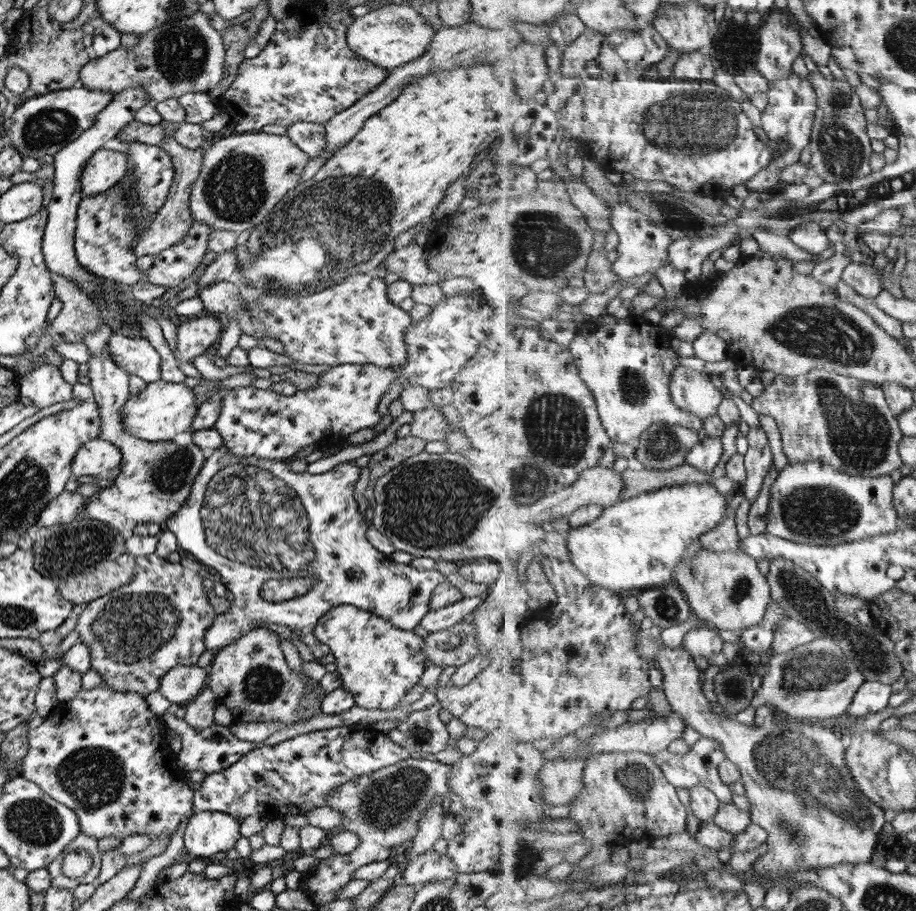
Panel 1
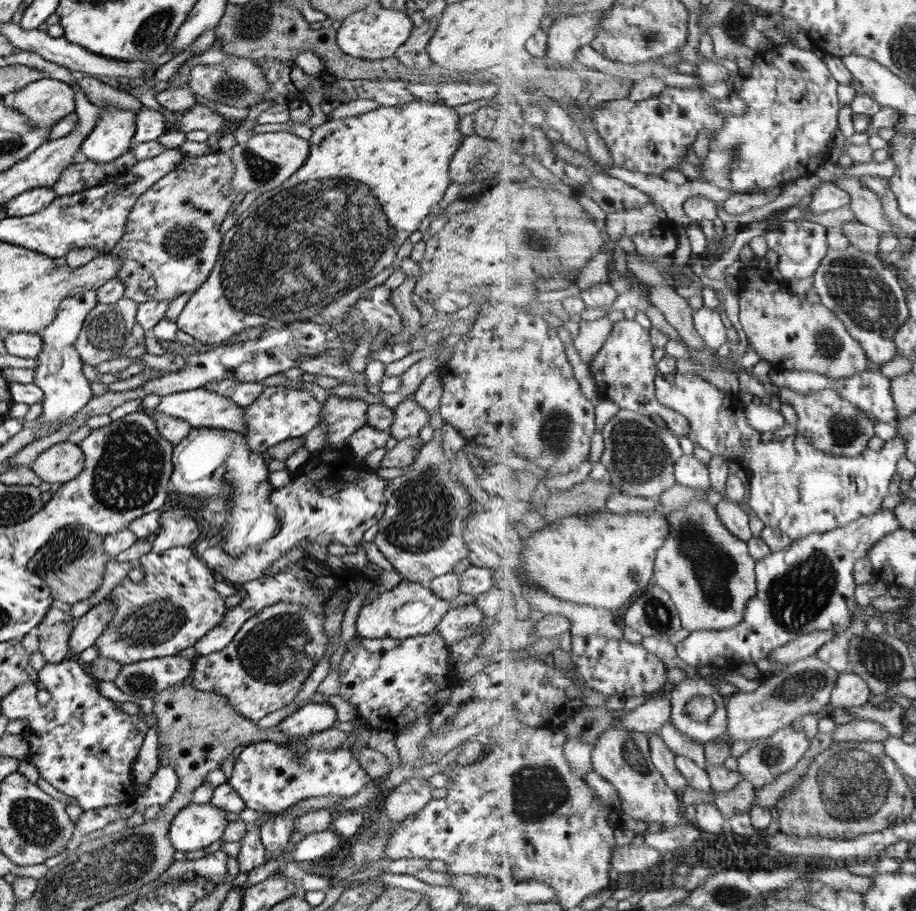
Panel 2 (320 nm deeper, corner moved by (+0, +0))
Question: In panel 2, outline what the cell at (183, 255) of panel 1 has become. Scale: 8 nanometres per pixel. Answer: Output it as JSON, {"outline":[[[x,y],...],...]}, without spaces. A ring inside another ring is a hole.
{"outline":[[[209,151],[196,157],[185,155],[173,170],[159,177],[159,180],[149,185],[147,190],[135,199],[129,214],[126,214],[125,234],[110,252],[121,261],[121,268],[117,270],[114,278],[123,284],[124,298],[137,304],[147,301],[171,301],[181,294],[191,293],[207,280],[221,246],[219,224],[228,214],[227,210],[232,206],[231,202],[236,195],[230,185],[233,171],[230,156],[224,153]]]}

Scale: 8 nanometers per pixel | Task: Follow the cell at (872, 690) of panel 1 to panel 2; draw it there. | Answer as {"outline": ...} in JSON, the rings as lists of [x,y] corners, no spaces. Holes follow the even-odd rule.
{"outline":[[[843,672],[832,692],[832,703],[841,711],[845,711],[845,708],[861,708],[869,703],[873,695],[872,689],[862,676],[853,672]]]}

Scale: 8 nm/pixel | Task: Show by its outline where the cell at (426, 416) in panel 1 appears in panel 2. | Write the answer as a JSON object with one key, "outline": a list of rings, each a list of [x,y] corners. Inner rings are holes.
{"outline":[[[411,398],[400,401],[392,412],[394,416],[388,428],[388,434],[393,438],[394,442],[417,435],[420,428],[428,424],[429,413]]]}

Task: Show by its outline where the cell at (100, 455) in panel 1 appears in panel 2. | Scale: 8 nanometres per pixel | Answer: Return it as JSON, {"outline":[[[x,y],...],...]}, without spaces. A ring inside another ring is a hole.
{"outline":[[[63,441],[38,454],[29,467],[39,480],[61,484],[79,474],[83,468],[83,453],[77,444]]]}

